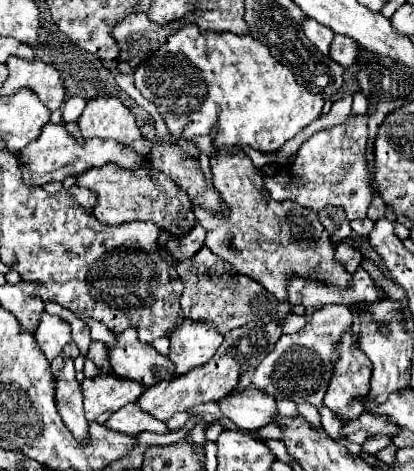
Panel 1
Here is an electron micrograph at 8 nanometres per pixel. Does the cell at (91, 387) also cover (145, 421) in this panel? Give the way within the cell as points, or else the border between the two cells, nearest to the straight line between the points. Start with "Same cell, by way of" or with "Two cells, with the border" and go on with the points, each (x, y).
Two cells, with the border (106, 425), (107, 420), (109, 420), (109, 418), (117, 410), (120, 410), (123, 406), (126, 406), (127, 404), (137, 402)

